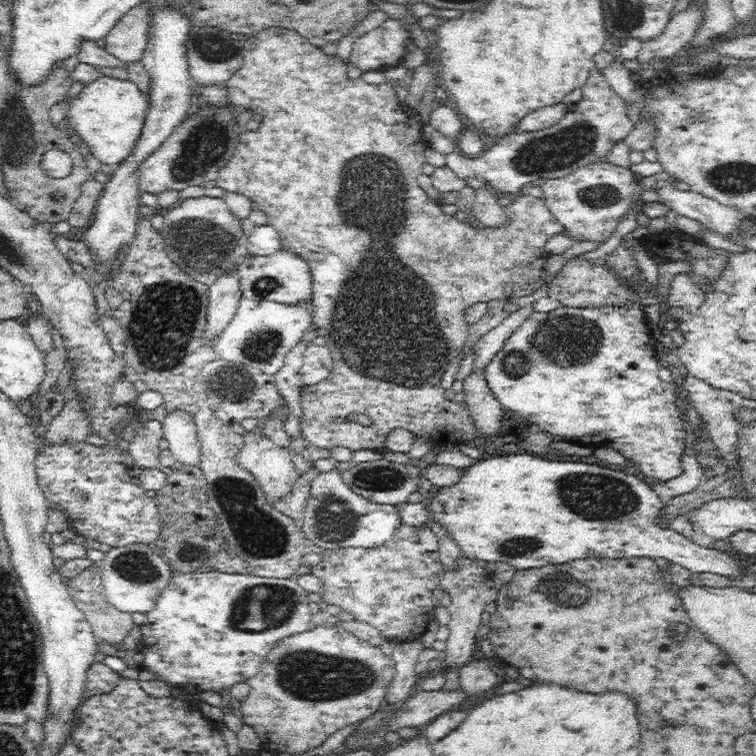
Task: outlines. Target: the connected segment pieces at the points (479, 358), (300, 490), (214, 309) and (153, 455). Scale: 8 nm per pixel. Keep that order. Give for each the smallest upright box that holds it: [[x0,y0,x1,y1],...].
[[474,305,533,371],[273,468,318,524],[205,265,242,341],[129,419,163,468]]

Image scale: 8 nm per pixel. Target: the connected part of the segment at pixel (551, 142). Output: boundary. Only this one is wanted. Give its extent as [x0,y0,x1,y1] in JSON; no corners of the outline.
[445,68,635,196]

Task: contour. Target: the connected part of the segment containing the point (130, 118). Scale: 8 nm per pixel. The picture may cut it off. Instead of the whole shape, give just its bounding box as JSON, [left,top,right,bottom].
[63,75,147,169]

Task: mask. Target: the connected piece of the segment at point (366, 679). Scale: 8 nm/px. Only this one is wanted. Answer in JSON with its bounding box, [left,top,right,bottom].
[240,625,395,754]

